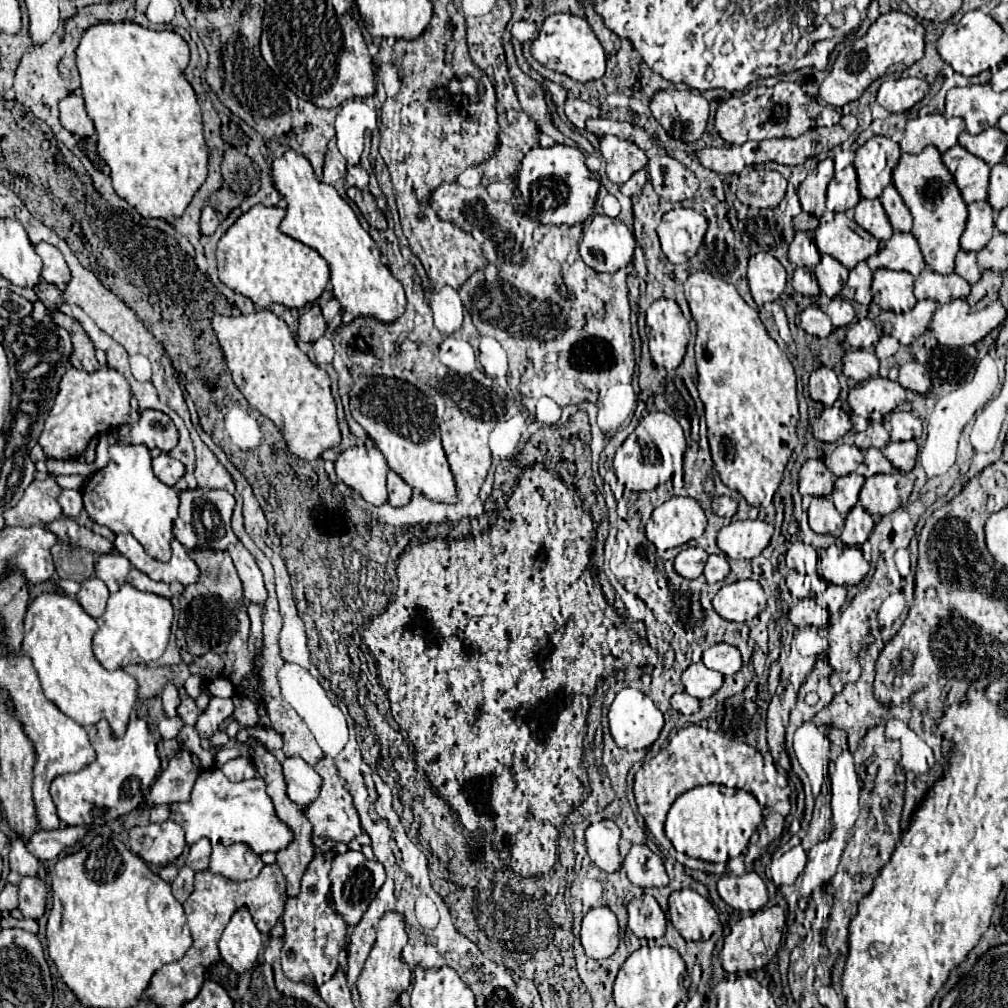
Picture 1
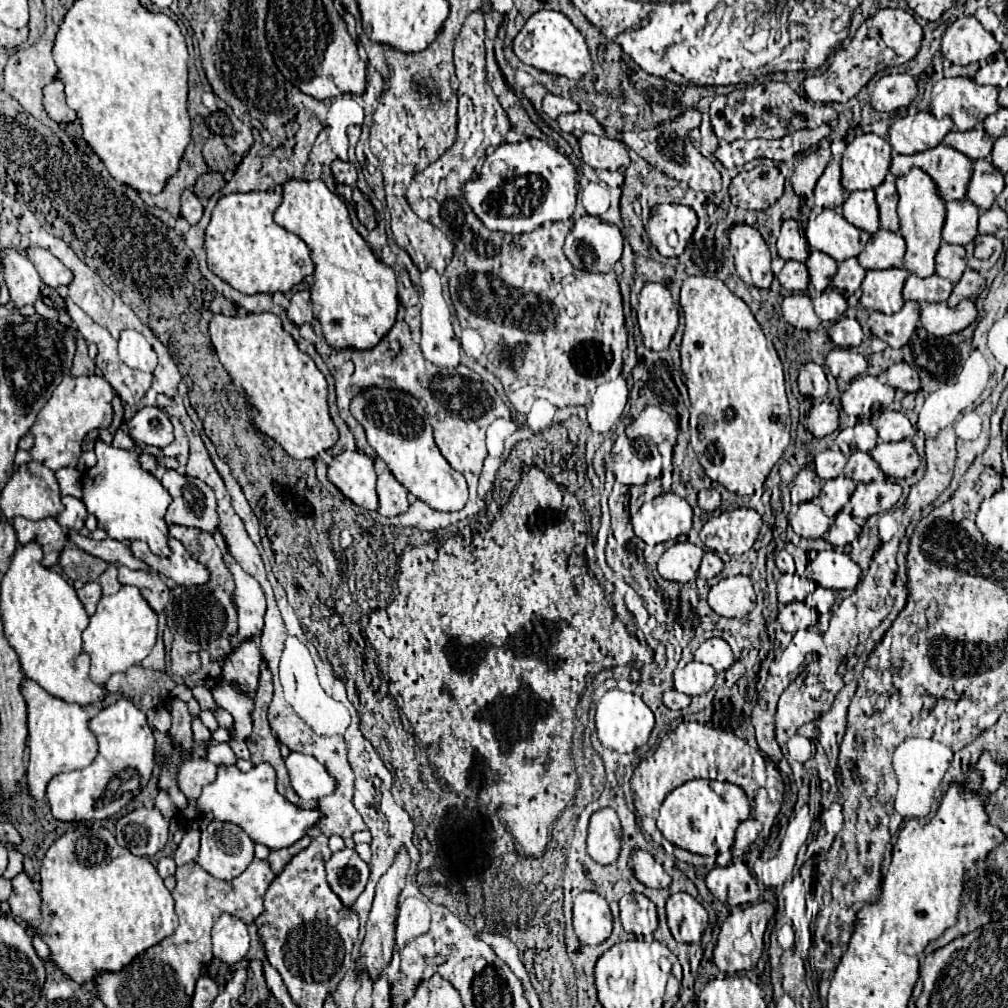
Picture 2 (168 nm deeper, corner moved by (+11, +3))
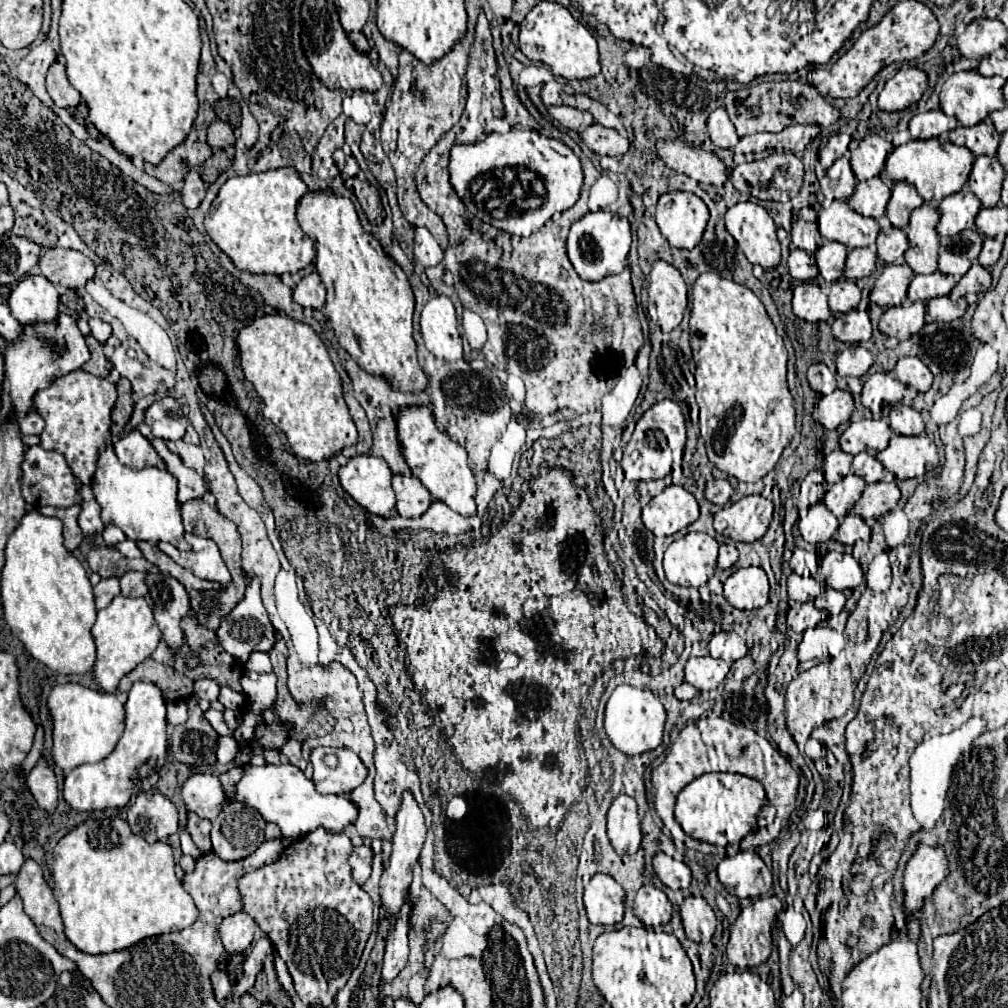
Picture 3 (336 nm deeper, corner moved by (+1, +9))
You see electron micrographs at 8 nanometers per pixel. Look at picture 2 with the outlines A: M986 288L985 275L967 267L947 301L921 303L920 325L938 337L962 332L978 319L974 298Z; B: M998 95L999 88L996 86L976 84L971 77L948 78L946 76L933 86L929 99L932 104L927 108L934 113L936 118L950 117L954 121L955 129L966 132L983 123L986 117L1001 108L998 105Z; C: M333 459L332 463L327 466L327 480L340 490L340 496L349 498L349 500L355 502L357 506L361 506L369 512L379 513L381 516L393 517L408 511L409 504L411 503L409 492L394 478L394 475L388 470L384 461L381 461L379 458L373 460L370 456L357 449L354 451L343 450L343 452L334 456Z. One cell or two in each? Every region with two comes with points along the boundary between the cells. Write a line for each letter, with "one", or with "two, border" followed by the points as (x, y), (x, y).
A: two, border (973, 298), (961, 299), (953, 307), (947, 301)
B: one
C: two, border (374, 460), (376, 495), (378, 498), (376, 511)

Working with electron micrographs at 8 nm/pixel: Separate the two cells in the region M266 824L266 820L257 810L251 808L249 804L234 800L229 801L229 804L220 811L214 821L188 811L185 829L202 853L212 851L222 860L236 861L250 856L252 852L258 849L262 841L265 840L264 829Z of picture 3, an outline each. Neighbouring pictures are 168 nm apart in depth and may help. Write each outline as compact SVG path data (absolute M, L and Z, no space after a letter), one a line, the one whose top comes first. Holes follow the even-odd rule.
M229 801L214 821L211 821L211 847L212 852L220 859L236 861L250 856L255 852L262 841L265 840L264 829L267 822L257 810L249 804L237 801Z
M188 811L186 814L186 831L189 832L190 837L198 849L205 852L211 852L211 820L202 818L194 812Z

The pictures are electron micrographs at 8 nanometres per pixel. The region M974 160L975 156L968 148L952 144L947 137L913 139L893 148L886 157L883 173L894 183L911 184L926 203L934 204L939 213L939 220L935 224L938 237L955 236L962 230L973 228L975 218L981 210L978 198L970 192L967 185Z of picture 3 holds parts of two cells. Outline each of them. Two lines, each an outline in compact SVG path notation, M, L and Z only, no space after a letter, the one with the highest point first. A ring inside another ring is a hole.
M947 137L913 139L893 148L886 157L883 173L894 183L911 184L926 203L935 204L946 196L960 192L967 185L974 160L975 156L968 148L952 144Z
M968 185L960 192L946 196L934 204L938 210L939 220L935 224L938 237L955 236L962 230L973 228L975 218L981 210L981 205L968 189Z

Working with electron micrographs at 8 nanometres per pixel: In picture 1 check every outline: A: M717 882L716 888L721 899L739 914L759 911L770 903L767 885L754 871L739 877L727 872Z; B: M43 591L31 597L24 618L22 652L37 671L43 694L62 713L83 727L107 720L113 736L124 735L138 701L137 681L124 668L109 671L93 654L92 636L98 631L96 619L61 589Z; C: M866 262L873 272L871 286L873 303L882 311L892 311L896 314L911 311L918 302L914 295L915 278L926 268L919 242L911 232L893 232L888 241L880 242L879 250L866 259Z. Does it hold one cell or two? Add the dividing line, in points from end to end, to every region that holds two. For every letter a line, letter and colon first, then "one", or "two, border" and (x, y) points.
A: one
B: one
C: two, border (873, 272), (877, 268), (907, 270), (914, 278)

